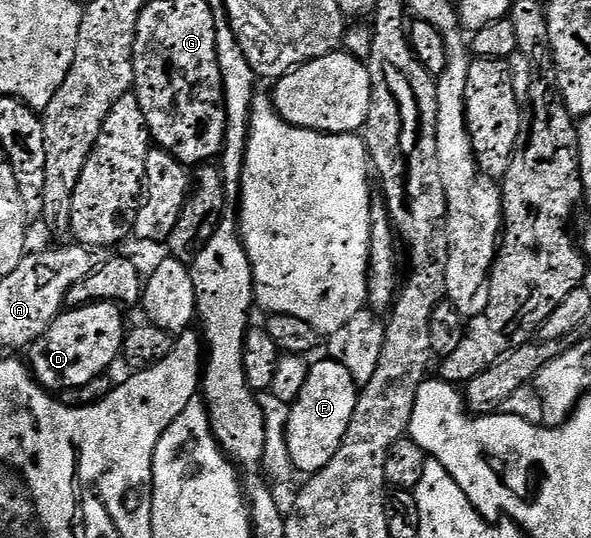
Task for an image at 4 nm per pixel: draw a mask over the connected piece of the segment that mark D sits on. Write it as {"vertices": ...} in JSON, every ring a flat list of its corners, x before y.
{"vertices":[[105,302,61,311,44,335,31,345,30,371,36,383,49,393,59,394,66,388,86,386,86,382,103,377,124,347,126,323,119,311,115,303]]}

